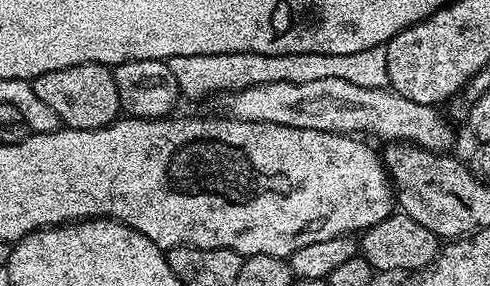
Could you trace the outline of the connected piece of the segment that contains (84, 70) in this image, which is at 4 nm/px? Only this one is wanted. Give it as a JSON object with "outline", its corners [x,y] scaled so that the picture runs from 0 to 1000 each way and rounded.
{"outline":[[[198,217],[118,238],[110,252],[94,252],[63,276],[63,290],[78,350],[102,364],[102,378],[118,392],[124,430],[141,455],[198,455],[247,409],[241,294],[233,280],[229,245],[200,227]]]}

